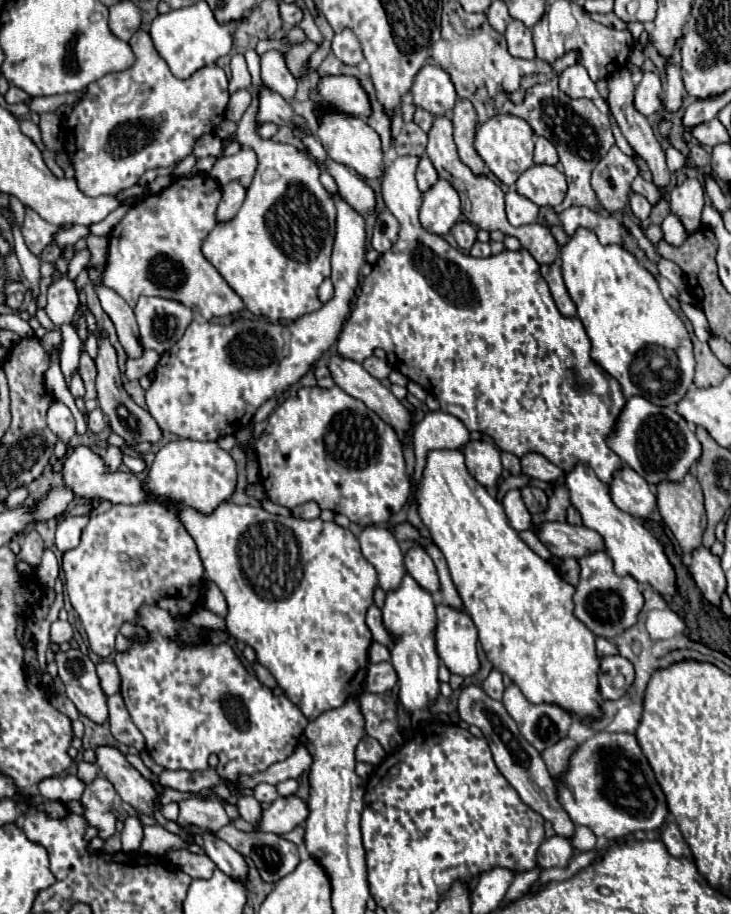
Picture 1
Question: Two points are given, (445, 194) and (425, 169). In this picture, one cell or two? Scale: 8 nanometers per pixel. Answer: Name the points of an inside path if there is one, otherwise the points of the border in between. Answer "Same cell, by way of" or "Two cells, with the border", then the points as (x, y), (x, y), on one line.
Two cells, with the border (422, 194), (426, 193), (429, 189), (431, 189), (431, 187), (435, 185), (435, 183), (439, 181), (440, 178)

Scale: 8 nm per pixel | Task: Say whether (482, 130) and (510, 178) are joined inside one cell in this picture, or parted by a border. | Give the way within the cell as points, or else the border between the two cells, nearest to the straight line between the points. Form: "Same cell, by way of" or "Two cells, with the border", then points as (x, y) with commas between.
Same cell, by way of (503, 159), (507, 174)

